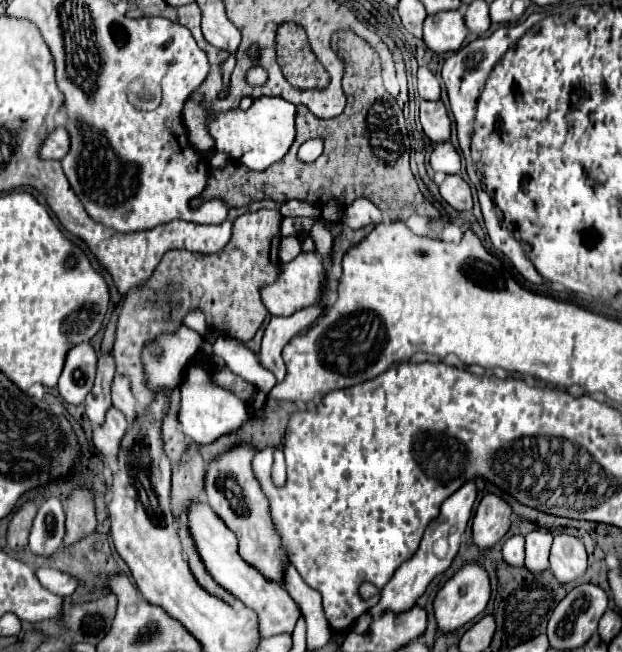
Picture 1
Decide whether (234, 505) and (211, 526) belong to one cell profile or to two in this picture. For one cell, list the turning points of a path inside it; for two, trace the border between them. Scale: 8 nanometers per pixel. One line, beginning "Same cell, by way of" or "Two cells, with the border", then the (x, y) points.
Two cells, with the border (204, 501), (224, 521), (226, 527), (236, 534), (239, 556), (270, 581)

